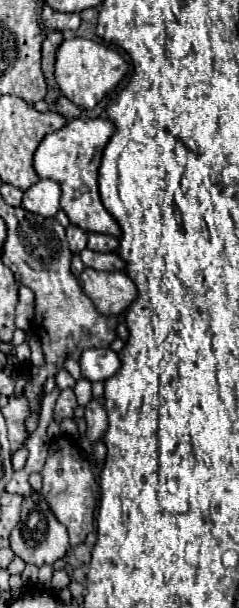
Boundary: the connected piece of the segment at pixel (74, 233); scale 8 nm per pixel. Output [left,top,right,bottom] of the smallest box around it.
[66,225,88,253]

